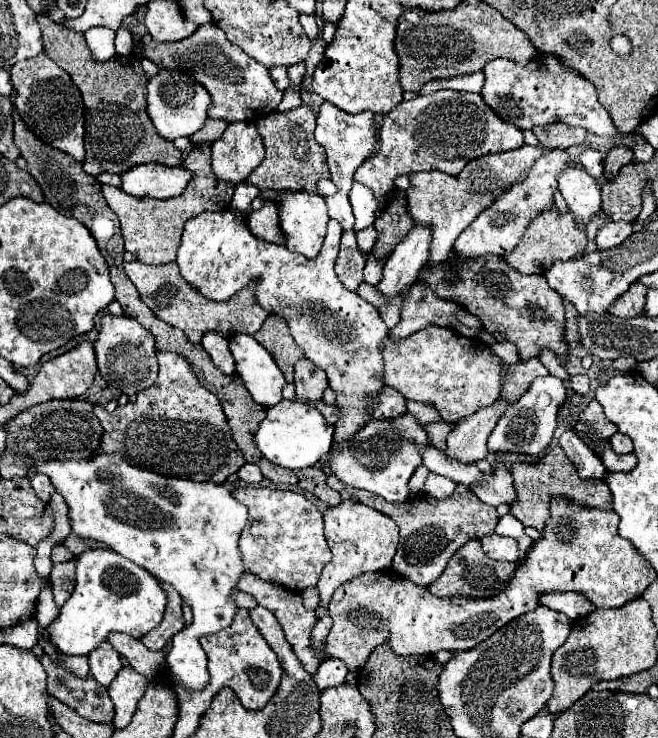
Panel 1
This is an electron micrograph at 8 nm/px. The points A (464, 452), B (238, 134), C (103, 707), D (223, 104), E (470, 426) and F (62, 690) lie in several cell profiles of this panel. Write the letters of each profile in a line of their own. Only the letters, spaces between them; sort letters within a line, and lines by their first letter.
A E
B
C F
D

